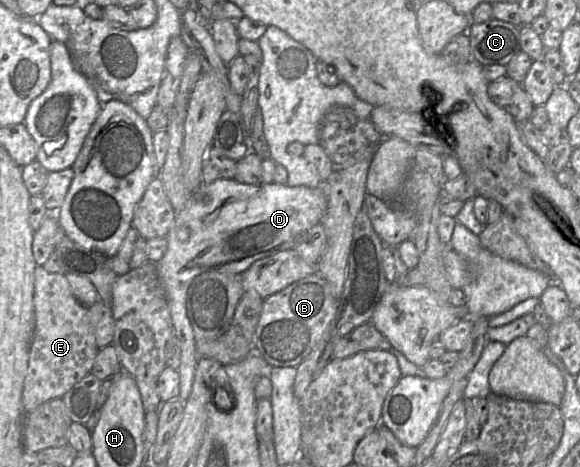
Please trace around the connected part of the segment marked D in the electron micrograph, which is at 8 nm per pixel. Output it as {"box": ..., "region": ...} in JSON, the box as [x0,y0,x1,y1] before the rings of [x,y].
{"box":[156,179,326,402],"region":[[[218,179],[202,184],[192,193],[185,207],[177,213],[166,236],[166,252],[156,263],[168,300],[174,334],[181,347],[177,399],[185,402],[189,398],[198,361],[194,332],[186,310],[187,292],[194,278],[211,270],[242,275],[256,261],[293,249],[308,229],[320,223],[326,206],[325,182],[317,187],[291,187],[275,183],[249,185],[235,179]]]}

